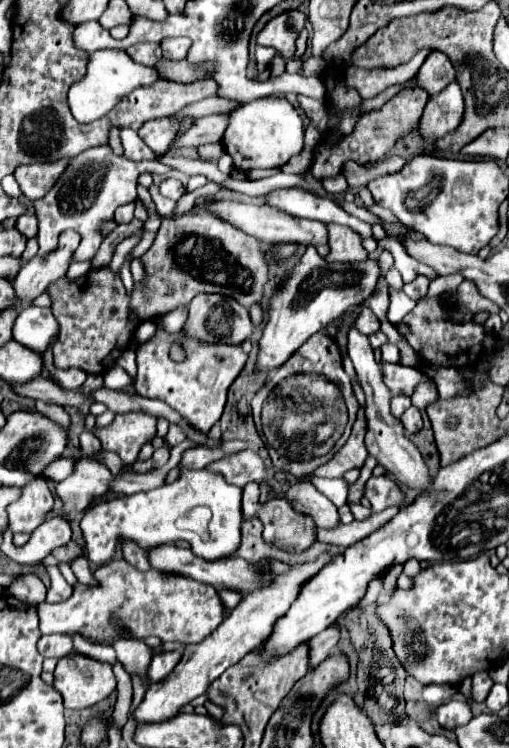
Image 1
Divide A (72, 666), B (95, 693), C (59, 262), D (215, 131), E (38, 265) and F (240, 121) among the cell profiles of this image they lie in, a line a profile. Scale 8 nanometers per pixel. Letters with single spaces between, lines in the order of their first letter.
A B
C E
D
F

